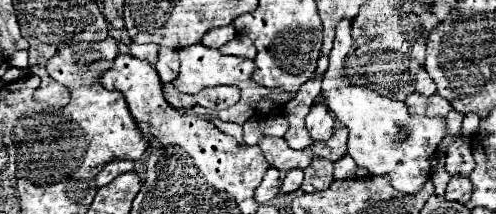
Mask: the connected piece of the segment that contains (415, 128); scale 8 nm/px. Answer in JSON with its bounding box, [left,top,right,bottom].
[322,18,446,194]

